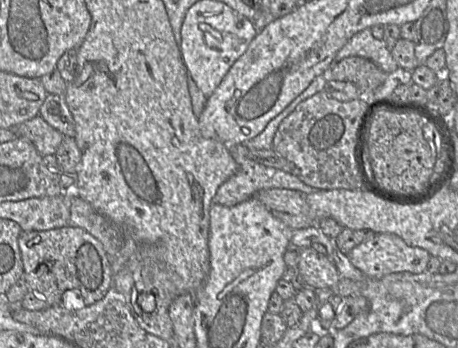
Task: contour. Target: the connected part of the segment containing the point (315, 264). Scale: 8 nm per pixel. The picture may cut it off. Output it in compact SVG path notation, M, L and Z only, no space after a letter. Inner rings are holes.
M311 247L302 248L297 268L306 285L314 289L330 289L341 279L327 255Z

